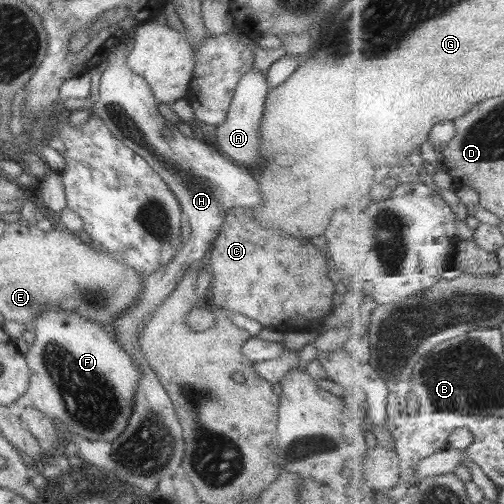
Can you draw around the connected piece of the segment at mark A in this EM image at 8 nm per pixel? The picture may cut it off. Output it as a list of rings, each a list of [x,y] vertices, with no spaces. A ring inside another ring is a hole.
[[[253,68],[248,70],[234,88],[226,119],[213,128],[215,130],[215,140],[212,143],[219,152],[236,165],[244,166],[247,169],[259,162],[259,148],[261,148],[260,118],[263,114],[264,100],[268,89],[264,73]]]

